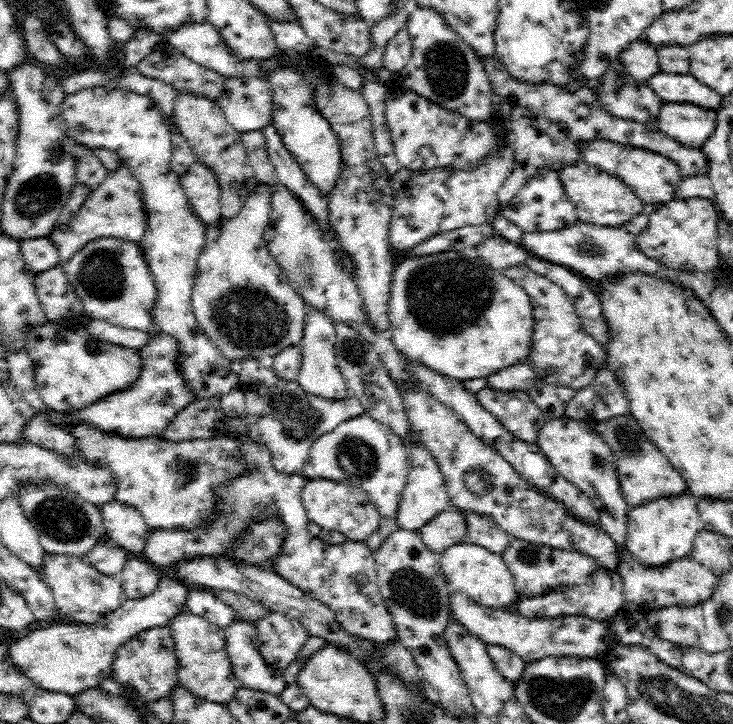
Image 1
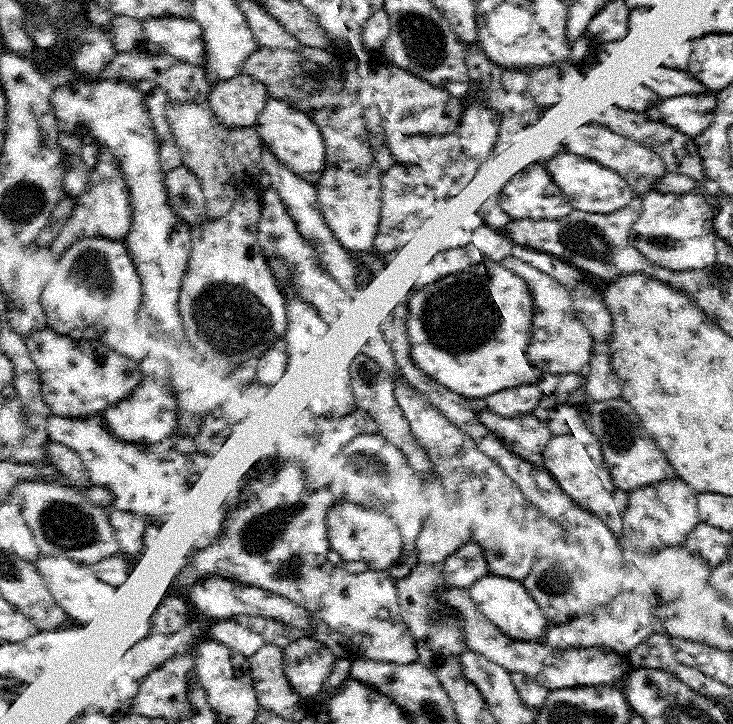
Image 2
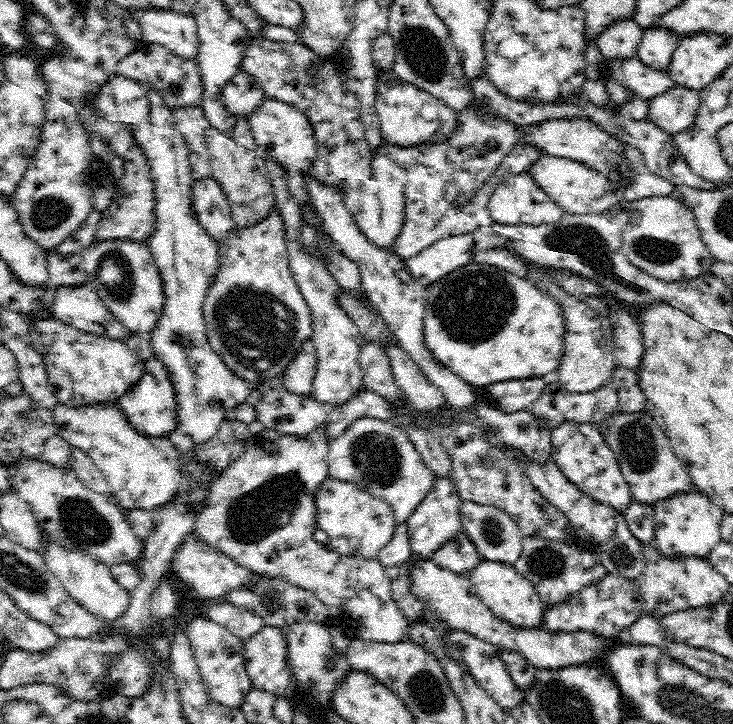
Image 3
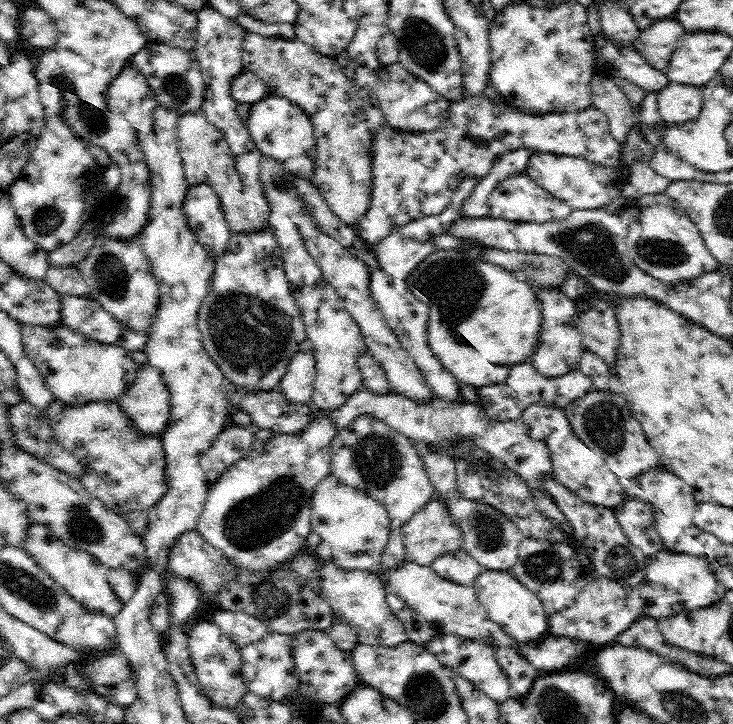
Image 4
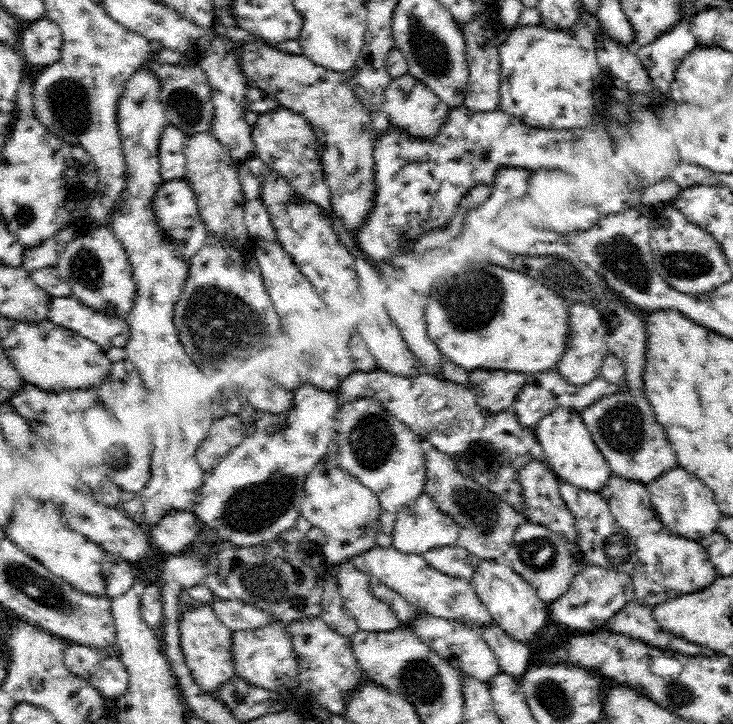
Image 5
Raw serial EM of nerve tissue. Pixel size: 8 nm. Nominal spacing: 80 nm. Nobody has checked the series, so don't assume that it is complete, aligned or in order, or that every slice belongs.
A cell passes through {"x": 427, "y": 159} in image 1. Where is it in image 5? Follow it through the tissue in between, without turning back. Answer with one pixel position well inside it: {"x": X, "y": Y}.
{"x": 408, "y": 103}

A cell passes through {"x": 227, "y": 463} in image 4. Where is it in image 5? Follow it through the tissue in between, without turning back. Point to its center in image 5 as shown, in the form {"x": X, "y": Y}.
{"x": 228, "y": 432}

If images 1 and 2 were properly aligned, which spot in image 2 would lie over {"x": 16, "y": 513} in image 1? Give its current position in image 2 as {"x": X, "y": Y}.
{"x": 20, "y": 521}

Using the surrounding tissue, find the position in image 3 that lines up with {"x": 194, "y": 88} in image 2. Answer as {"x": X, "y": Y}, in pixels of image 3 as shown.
{"x": 193, "y": 85}

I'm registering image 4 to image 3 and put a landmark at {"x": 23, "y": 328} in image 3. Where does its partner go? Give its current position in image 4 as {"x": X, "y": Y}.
{"x": 21, "y": 332}

